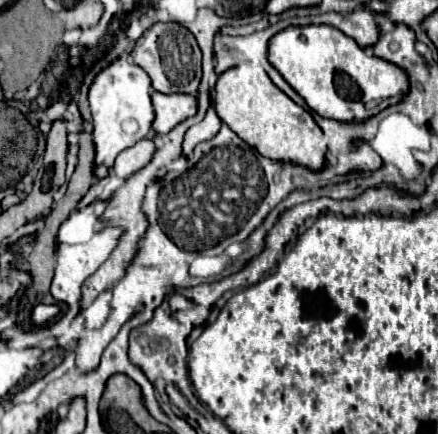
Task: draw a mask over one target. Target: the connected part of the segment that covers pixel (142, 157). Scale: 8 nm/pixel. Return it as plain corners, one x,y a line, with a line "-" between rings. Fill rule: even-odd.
143,138
141,142
137,142
135,146
131,146
129,150
123,150
113,166
113,174
117,178
127,180
131,174
135,174
137,170
141,170
143,166
147,166
153,158
155,152
155,144
151,138

